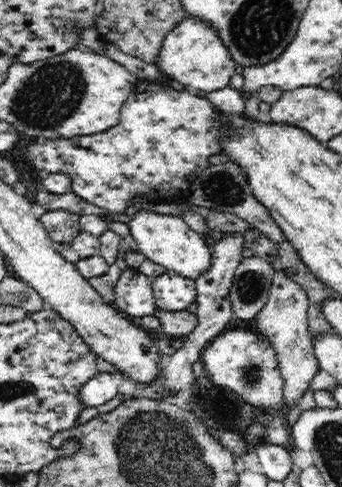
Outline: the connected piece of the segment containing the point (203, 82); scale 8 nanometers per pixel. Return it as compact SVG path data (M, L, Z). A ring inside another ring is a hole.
M187 16L166 34L155 66L171 80L176 80L189 89L195 88L207 93L228 86L237 65L232 61L228 48L219 40L215 29L211 29L211 24Z

